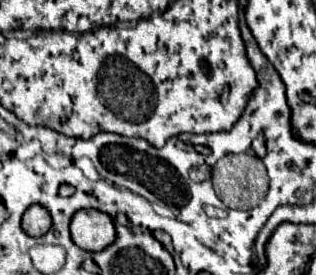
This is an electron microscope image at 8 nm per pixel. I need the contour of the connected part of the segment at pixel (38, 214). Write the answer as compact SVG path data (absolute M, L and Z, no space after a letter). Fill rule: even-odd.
M34 204L24 212L22 228L30 236L44 236L52 228L52 216L48 214L48 210L44 206Z

